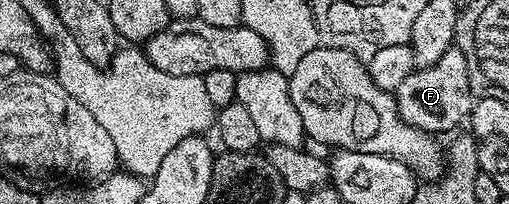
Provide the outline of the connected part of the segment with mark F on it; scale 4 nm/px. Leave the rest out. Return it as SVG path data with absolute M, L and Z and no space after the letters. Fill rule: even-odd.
M454 46L446 50L446 54L442 54L442 58L434 62L434 66L417 68L410 74L410 78L403 80L402 86L398 86L394 95L396 109L410 126L433 134L455 133L460 128L459 124L471 117L474 103L470 74L462 50Z

